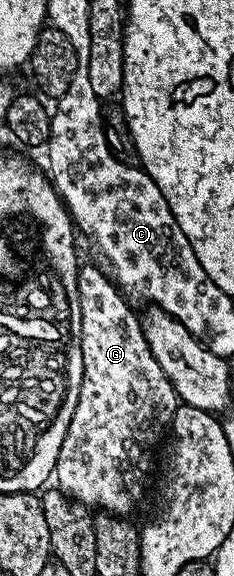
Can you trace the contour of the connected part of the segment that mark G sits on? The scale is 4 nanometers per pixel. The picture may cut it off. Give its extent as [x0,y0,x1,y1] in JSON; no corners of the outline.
[53,265,181,516]

